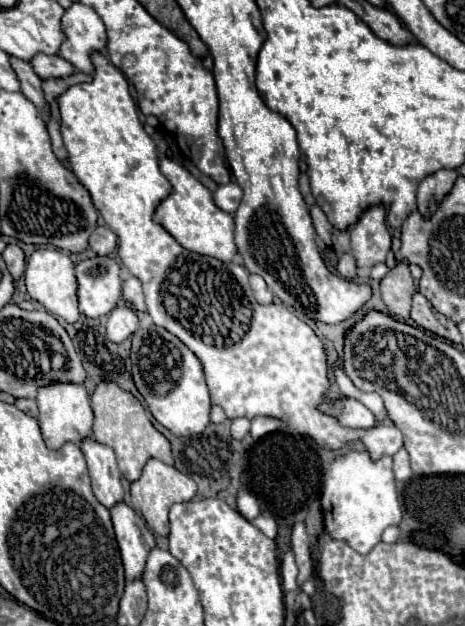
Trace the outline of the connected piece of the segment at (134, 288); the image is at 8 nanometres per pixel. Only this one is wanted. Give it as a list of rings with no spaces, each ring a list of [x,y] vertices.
[[[130,276],[130,278],[124,280],[122,296],[124,296],[124,300],[126,300],[136,312],[146,312],[146,306],[144,306],[144,294],[142,294],[142,284],[140,284],[138,278]]]

